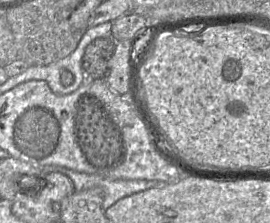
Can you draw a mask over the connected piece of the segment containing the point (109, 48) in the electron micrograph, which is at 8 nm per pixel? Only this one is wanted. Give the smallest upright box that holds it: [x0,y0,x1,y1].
[82,36,116,79]

